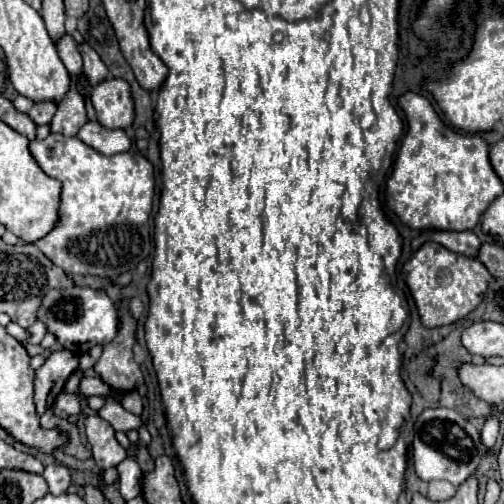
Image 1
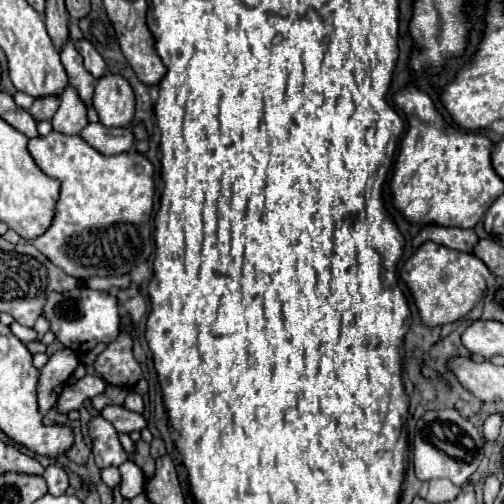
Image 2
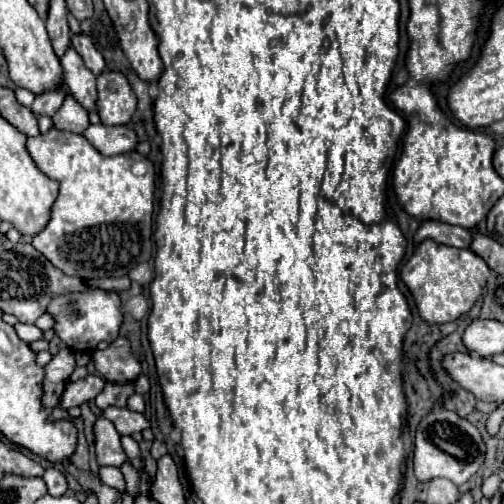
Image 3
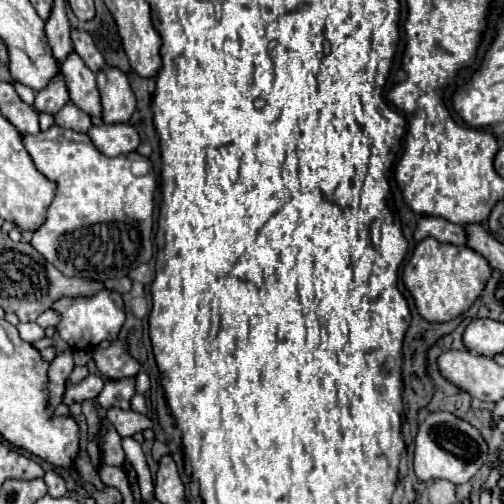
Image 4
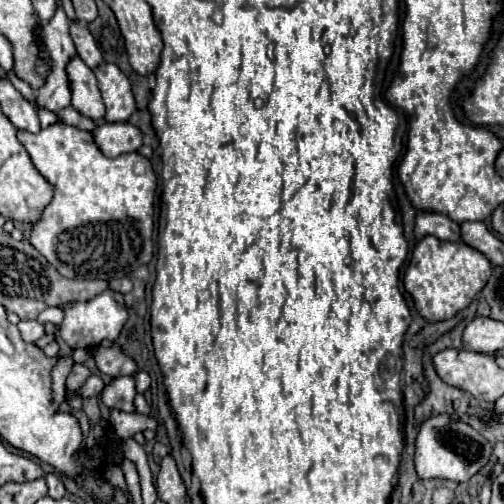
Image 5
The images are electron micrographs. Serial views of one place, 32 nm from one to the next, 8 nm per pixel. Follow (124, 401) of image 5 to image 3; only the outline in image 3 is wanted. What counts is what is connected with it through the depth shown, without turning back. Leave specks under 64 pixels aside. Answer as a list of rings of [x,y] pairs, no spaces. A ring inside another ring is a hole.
[[[108,382],[106,388],[94,398],[94,404],[104,410],[108,406],[120,406],[120,408],[126,408],[126,400],[128,396],[134,392],[134,384],[126,382],[126,384],[112,384]]]

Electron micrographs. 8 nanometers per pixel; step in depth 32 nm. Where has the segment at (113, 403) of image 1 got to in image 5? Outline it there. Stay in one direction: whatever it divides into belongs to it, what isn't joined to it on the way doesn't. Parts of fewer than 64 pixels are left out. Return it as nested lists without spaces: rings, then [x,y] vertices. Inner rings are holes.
[[[110,410],[110,424],[116,430],[116,434],[124,438],[132,438],[136,432],[142,432],[146,428],[156,430],[156,420],[150,416],[142,416],[138,412],[120,412],[120,410]]]

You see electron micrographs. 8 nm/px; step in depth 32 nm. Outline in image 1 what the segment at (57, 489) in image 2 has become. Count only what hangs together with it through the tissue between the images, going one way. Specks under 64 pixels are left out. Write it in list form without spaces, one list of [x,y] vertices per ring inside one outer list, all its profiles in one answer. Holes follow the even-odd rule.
[[[48,464],[42,476],[50,486],[50,494],[64,494],[70,486],[70,470],[64,464]]]

